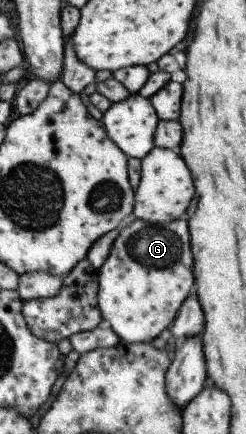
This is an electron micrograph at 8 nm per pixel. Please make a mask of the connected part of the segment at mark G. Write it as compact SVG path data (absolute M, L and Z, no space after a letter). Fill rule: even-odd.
M137 218L123 228L116 239L115 248L106 264L99 271L99 305L104 319L119 334L123 343L151 343L157 337L169 332L185 297L191 293L193 273L191 273L191 249L189 233L185 221L175 221L169 225L155 225Z

